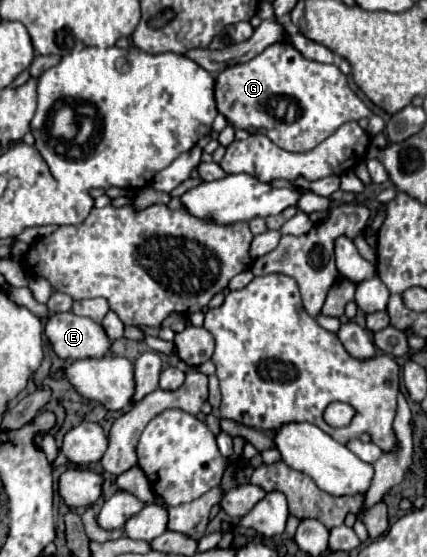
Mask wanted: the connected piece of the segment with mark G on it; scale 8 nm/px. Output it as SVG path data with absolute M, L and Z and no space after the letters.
M287 41L273 43L255 59L219 73L215 99L219 113L223 113L235 129L245 129L251 135L263 133L275 145L293 153L311 151L343 123L359 121L361 117L369 119L374 135L385 127L384 120L369 111L351 91L339 67L305 59Z

